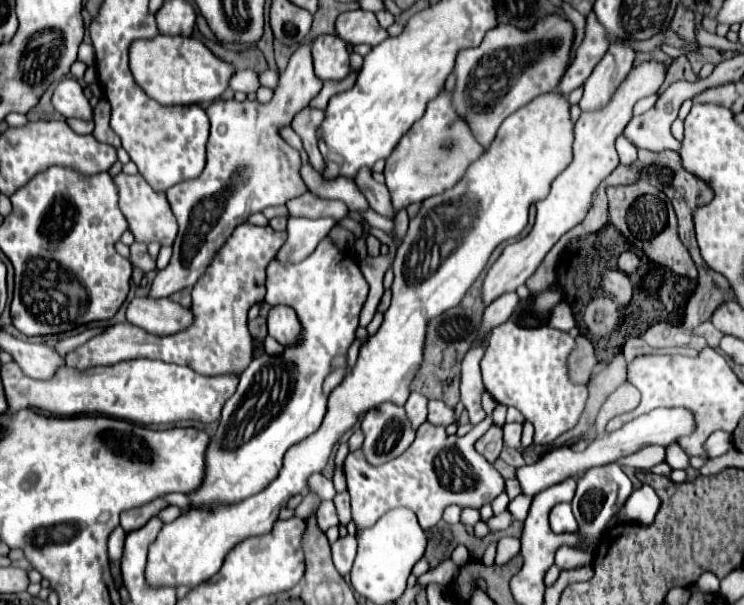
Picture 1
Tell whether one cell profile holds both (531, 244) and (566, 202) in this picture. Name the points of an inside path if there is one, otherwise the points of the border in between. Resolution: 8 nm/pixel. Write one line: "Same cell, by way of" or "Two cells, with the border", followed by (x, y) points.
Same cell, by way of (550, 223)

